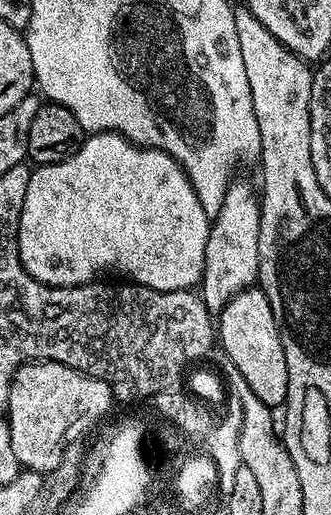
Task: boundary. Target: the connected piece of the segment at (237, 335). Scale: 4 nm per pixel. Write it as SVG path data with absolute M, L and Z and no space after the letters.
M252 286L237 294L223 307L217 316L217 340L223 349L222 355L228 356L241 370L241 378L249 382L249 390L261 398L268 408L286 405L289 390L289 370L285 366L285 350L281 346L281 334L273 318L273 306L262 288Z

